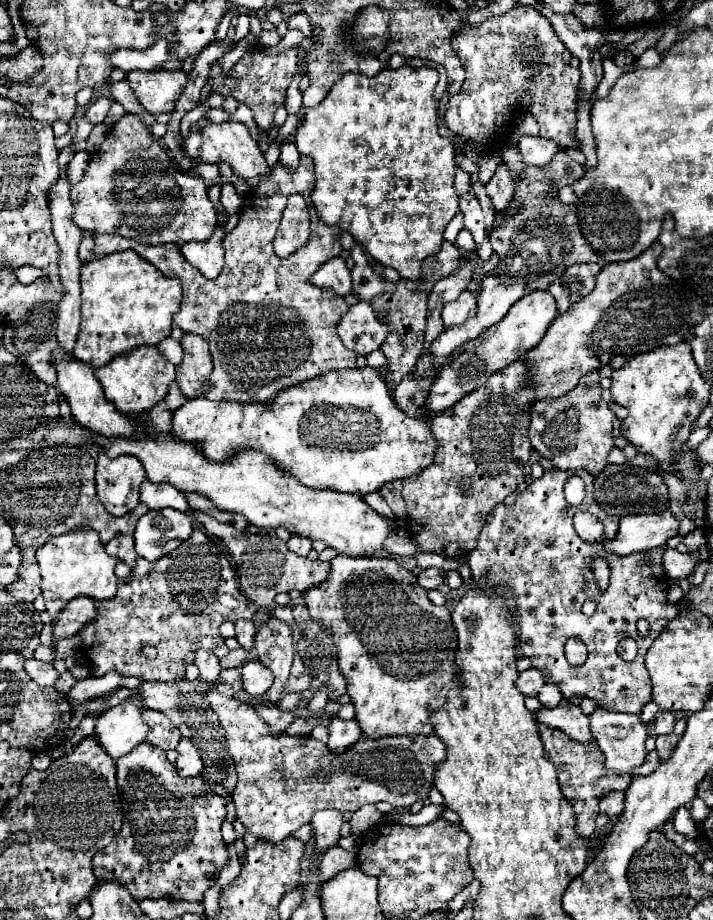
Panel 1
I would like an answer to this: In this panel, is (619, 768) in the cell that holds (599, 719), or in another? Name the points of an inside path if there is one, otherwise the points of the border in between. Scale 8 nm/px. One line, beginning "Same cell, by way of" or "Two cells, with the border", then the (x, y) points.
Same cell, by way of (606, 743)

